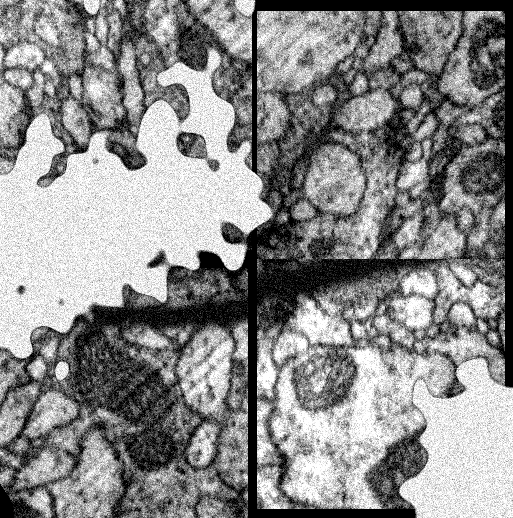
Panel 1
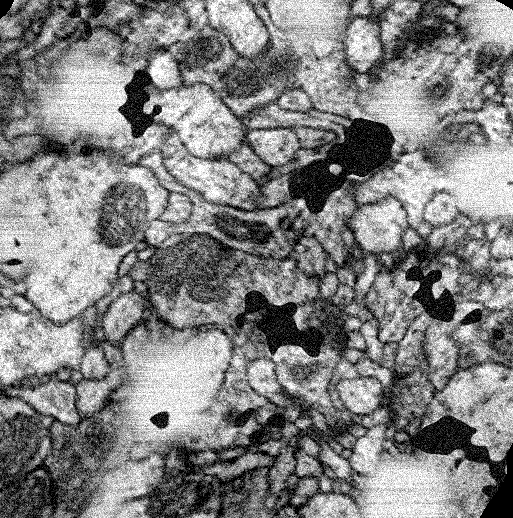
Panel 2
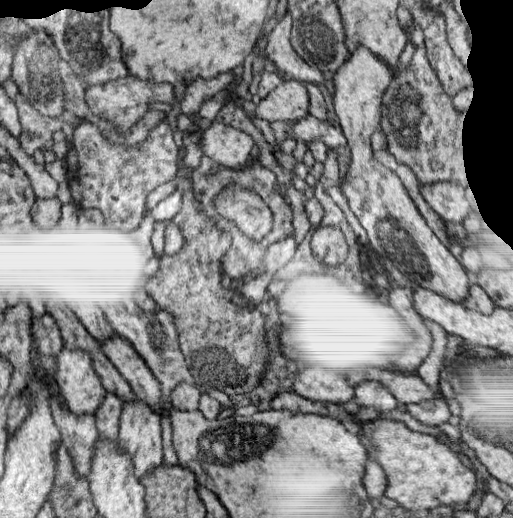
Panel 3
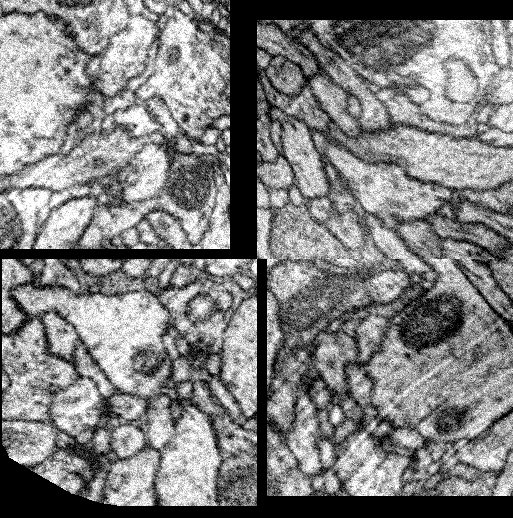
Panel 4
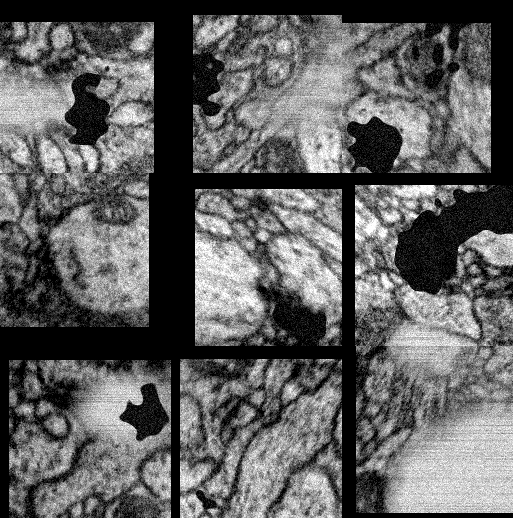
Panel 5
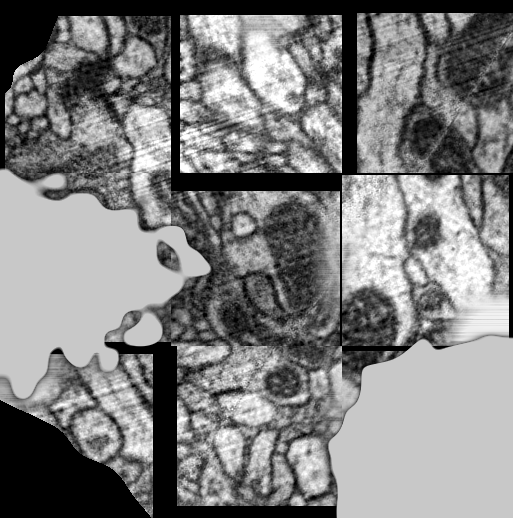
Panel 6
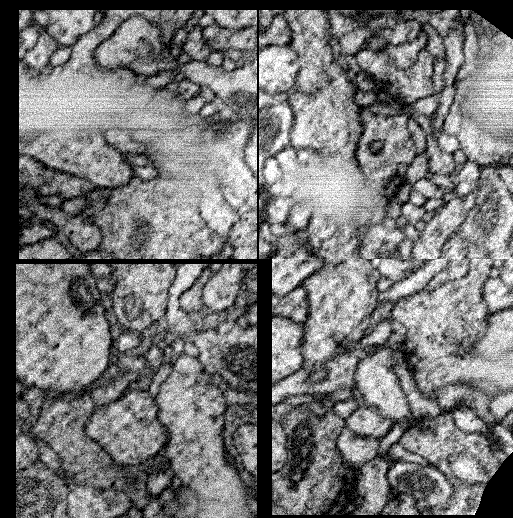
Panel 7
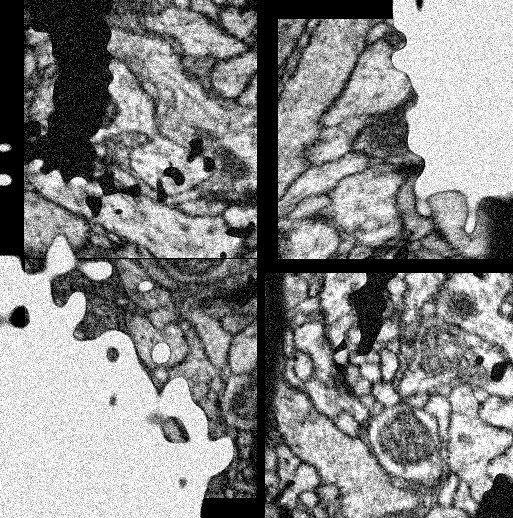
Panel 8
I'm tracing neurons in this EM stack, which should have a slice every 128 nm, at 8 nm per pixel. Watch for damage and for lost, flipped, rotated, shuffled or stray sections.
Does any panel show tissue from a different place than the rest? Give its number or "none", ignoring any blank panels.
6

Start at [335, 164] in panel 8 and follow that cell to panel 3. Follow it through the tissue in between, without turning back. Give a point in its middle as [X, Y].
[408, 389]

